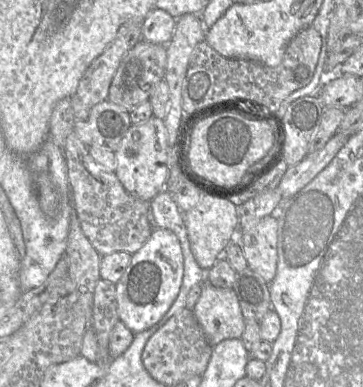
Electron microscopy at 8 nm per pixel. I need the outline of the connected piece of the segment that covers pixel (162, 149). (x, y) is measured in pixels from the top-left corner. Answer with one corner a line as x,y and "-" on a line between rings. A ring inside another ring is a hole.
152,116
147,121
132,124
115,150
117,168
115,173
123,187
130,194
151,201
165,188
170,175
167,165
170,146
167,141
167,129
163,119

